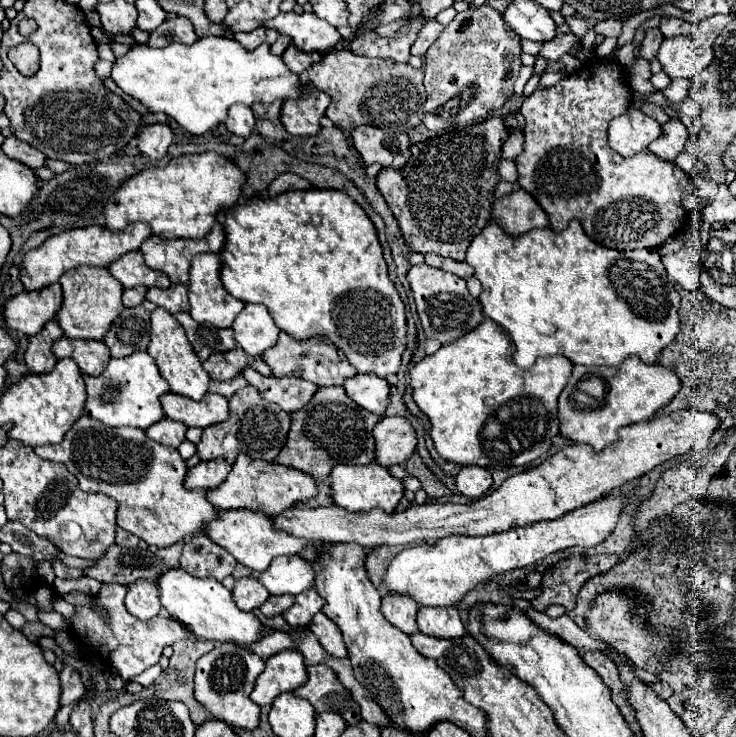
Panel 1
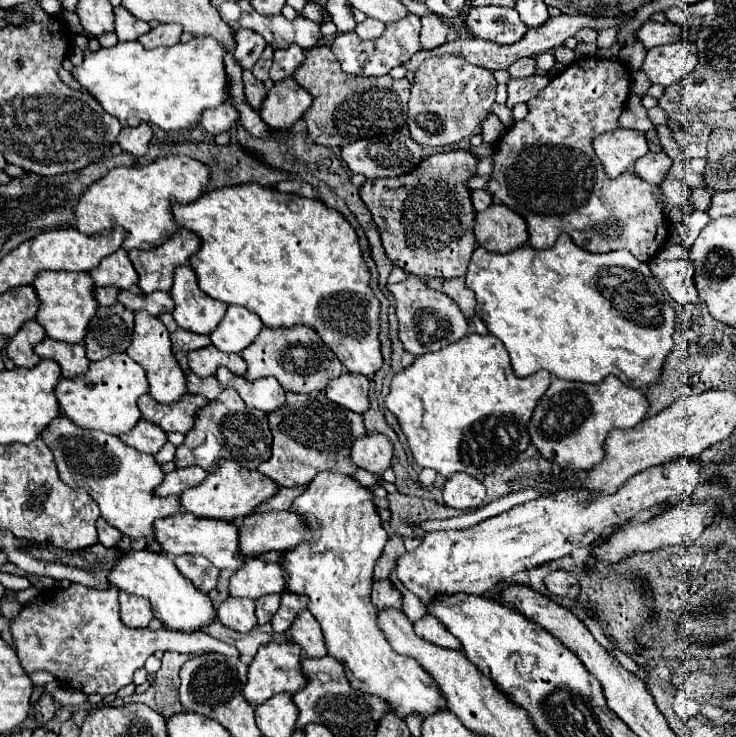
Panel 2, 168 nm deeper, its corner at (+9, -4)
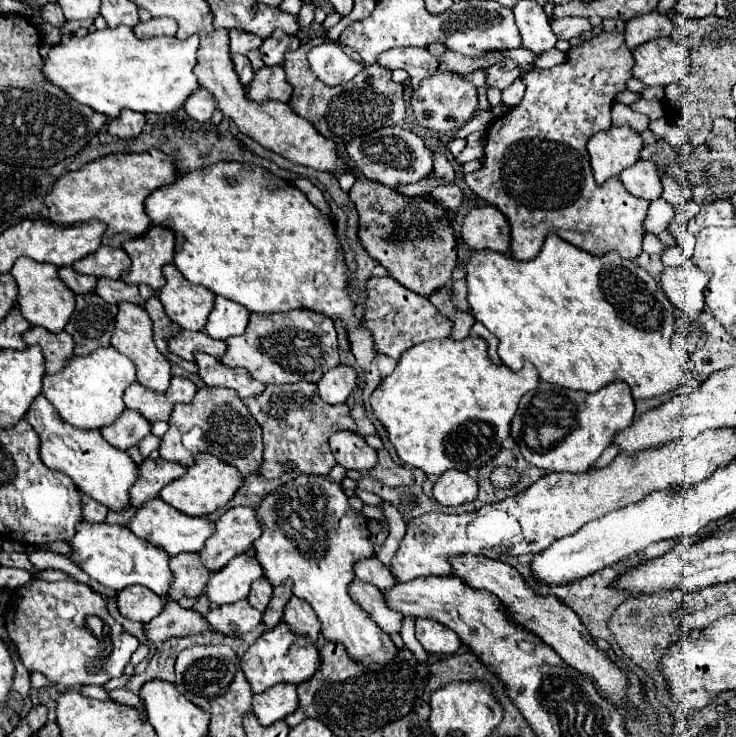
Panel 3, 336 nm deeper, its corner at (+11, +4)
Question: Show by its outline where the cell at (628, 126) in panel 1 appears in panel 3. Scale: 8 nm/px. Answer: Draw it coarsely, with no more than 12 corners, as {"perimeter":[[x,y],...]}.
{"perimeter":[[627,126],[593,134],[587,150],[595,182],[639,160],[641,136]]}

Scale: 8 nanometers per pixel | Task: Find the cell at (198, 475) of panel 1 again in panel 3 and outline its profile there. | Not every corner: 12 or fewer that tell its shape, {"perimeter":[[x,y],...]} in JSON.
{"perimeter":[[145,458],[137,484],[129,490],[129,504],[139,508],[155,498],[163,486],[187,468]]}

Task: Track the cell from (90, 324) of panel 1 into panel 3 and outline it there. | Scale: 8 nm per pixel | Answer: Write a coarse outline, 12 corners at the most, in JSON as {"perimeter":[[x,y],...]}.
{"perimeter":[[17,258],[17,308],[33,326],[63,332],[75,294],[57,266]]}

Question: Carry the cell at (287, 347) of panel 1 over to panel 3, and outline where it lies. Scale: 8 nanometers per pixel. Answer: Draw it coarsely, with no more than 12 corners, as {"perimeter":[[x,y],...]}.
{"perimeter":[[251,314],[225,366],[265,384],[317,382],[339,364],[333,320]]}

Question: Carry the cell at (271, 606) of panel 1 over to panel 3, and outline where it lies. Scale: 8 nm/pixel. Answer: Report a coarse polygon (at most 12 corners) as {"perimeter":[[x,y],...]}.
{"perimeter":[[261,578],[251,584],[247,600],[263,612],[271,600],[273,586]]}

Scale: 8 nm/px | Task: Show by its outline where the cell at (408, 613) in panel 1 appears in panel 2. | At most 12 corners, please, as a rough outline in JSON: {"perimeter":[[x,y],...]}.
{"perimeter":[[391,580],[373,582],[371,602],[383,608],[403,606],[403,596]]}

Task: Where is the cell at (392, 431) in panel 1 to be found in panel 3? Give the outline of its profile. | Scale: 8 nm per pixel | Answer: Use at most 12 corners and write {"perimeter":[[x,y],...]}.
{"perimeter":[[335,432],[329,448],[343,468],[371,470],[377,452],[355,432]]}

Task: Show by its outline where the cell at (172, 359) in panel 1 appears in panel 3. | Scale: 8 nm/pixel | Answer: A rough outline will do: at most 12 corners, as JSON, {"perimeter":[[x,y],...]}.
{"perimeter":[[117,304],[111,346],[135,364],[139,384],[165,392],[171,366],[155,348],[141,306]]}

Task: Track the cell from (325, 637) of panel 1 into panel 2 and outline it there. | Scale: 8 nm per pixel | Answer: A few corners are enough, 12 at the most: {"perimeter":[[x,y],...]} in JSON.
{"perimeter":[[309,610],[289,628],[307,658],[327,654],[321,628]]}

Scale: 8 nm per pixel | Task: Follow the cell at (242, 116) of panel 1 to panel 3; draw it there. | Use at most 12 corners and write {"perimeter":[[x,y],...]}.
{"perimeter":[[199,86],[183,108],[193,120],[207,122],[215,112],[209,92]]}

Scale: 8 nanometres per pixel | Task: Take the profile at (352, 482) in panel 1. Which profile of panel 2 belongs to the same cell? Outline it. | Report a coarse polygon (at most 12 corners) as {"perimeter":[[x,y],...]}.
{"perimeter":[[319,472],[283,554],[351,686],[401,720],[445,710],[369,598],[389,538],[373,492]]}

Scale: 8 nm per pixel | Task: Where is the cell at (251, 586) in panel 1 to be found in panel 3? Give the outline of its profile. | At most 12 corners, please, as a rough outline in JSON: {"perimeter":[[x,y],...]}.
{"perimeter":[[247,600],[213,606],[207,620],[219,634],[241,636],[261,624]]}

